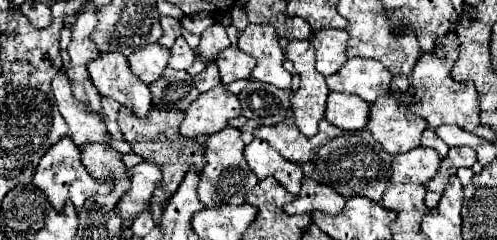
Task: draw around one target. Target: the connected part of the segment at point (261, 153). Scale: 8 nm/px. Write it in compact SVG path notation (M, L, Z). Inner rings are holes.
M254 138L246 148L244 148L244 158L250 166L250 170L262 180L262 178L276 178L290 194L300 192L300 182L302 182L302 170L298 164L292 164L290 160L284 160L266 140Z

